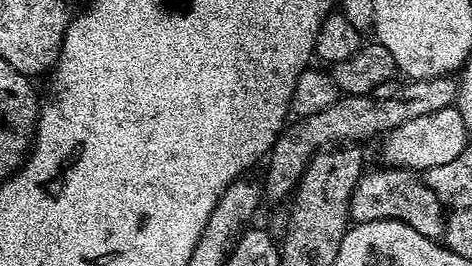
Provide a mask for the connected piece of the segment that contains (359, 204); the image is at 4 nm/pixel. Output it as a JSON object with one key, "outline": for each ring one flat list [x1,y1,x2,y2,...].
{"outline":[[369,168,354,187,352,198,348,204,351,220,359,223,378,219,394,219,414,227,414,231,419,231,427,237,443,238,445,218,442,213,440,217,442,206,438,195,434,195,434,191,430,191,423,176,411,169,379,168]]}

